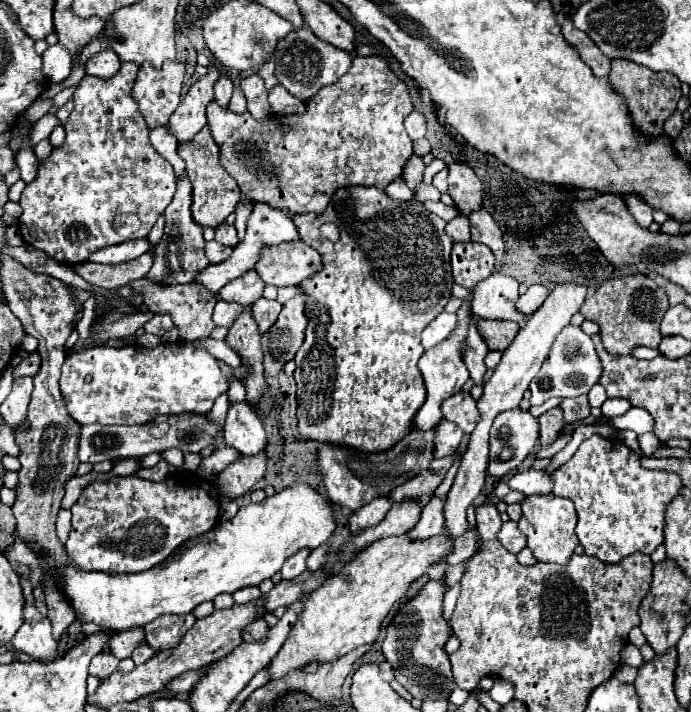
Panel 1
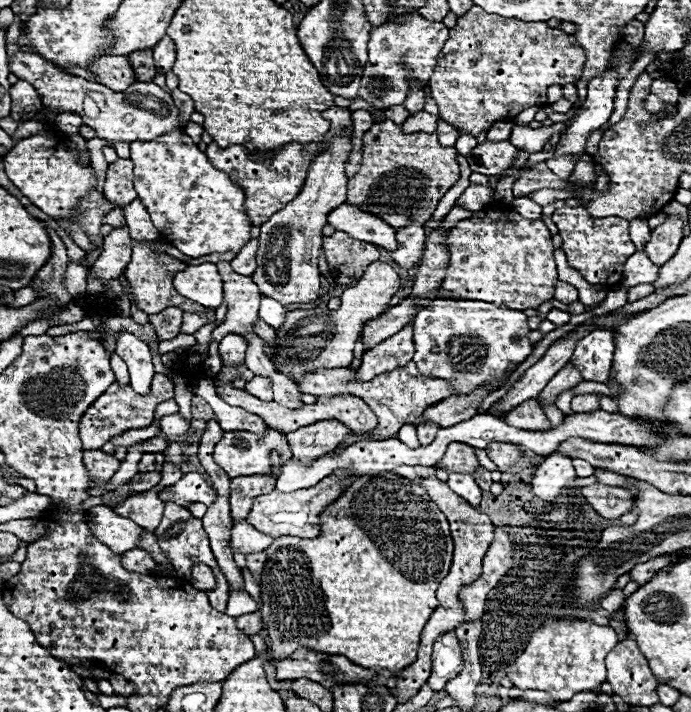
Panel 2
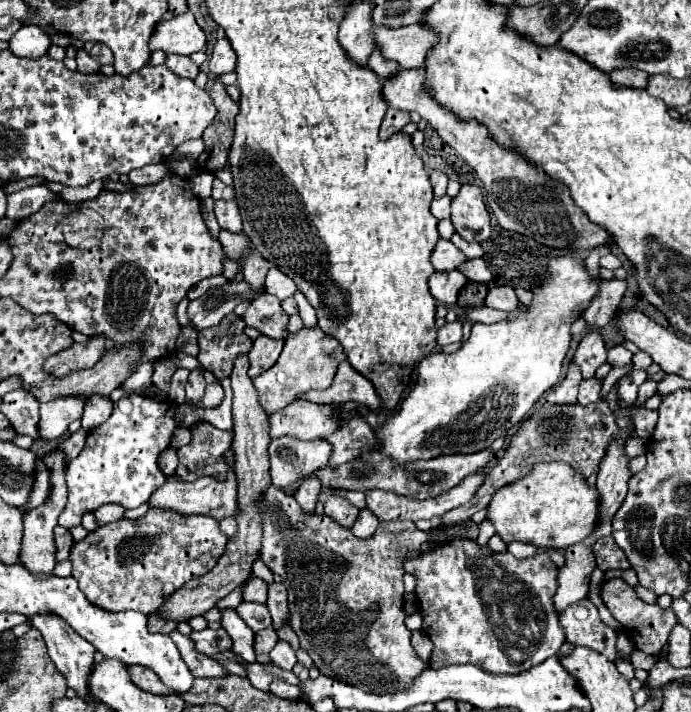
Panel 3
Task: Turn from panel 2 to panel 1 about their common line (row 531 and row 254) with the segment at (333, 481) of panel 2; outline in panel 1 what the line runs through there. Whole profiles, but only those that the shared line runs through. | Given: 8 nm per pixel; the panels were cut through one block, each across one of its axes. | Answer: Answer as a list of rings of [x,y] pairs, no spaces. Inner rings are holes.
[[[292,240],[278,246],[264,246],[254,270],[264,280],[264,284],[290,286],[300,284],[302,280],[320,272],[322,258],[302,240]]]

